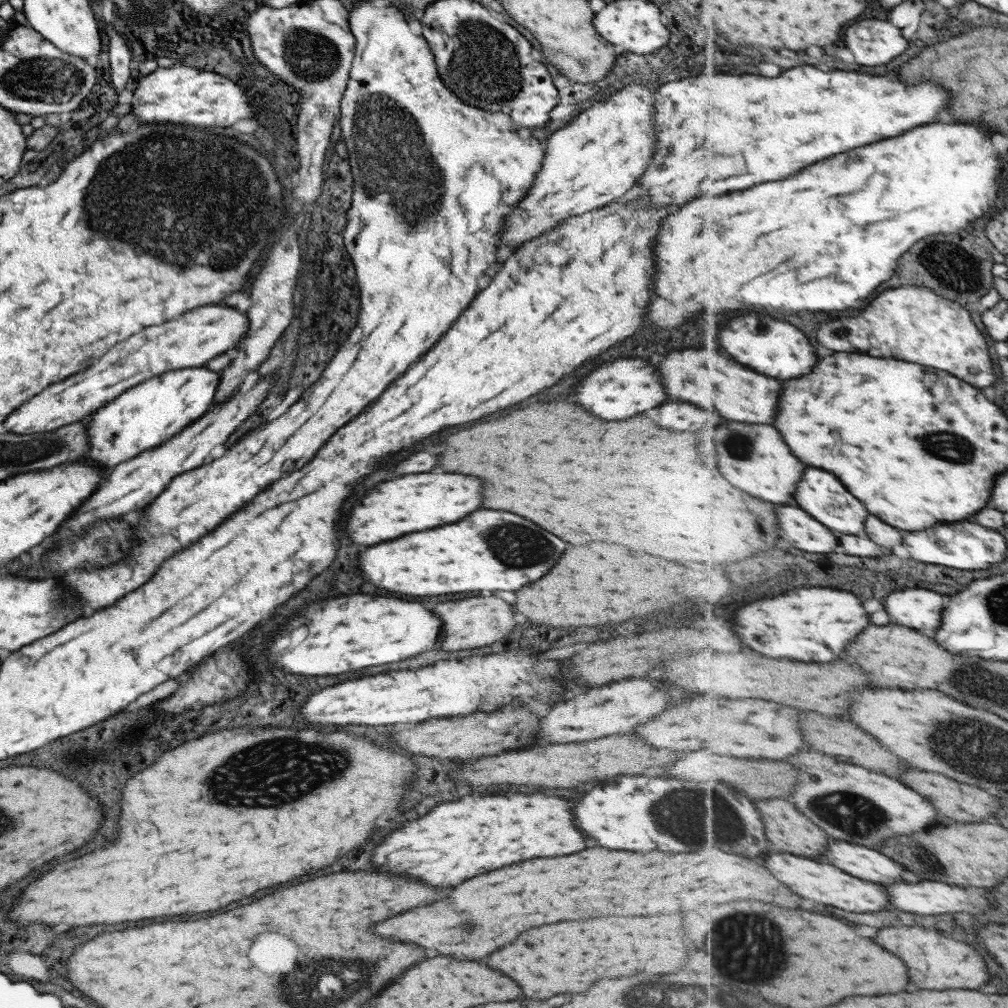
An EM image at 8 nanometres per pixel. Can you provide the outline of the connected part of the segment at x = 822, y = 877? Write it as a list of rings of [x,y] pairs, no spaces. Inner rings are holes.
[[[773,852],[773,854],[765,856],[765,868],[775,878],[779,878],[783,884],[787,884],[791,890],[801,894],[803,898],[809,898],[815,902],[825,902],[829,906],[837,906],[847,912],[879,912],[887,906],[887,892],[881,886],[871,884],[867,880],[859,880],[855,876],[849,876],[831,864],[821,864],[821,862],[801,858],[795,854]]]

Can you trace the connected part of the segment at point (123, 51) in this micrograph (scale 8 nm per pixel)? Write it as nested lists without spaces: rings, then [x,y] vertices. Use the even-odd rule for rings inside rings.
[[[107,26],[105,28],[107,34],[107,54],[110,67],[110,81],[112,87],[118,92],[125,88],[125,83],[134,75],[134,72],[129,70],[129,61],[131,54],[129,48],[123,42],[123,35],[115,31],[115,29]]]

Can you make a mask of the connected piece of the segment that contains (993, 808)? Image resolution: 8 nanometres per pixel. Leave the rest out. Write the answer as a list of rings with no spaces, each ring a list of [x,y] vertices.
[[[911,768],[905,772],[905,776],[901,776],[901,782],[909,784],[909,788],[917,788],[917,792],[921,792],[921,796],[929,796],[929,802],[937,808],[937,812],[941,812],[943,816],[949,816],[953,820],[983,822],[983,818],[987,818],[999,810],[999,798],[991,796],[983,788],[975,788],[971,784],[961,784],[961,782],[951,780],[937,772],[923,772],[923,770]]]

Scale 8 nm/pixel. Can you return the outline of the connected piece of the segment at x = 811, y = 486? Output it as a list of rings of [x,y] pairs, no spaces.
[[[807,468],[805,480],[801,480],[801,488],[797,488],[797,502],[807,514],[838,534],[859,535],[865,532],[865,520],[869,516],[867,508],[841,484],[835,474],[829,474],[821,468]]]

